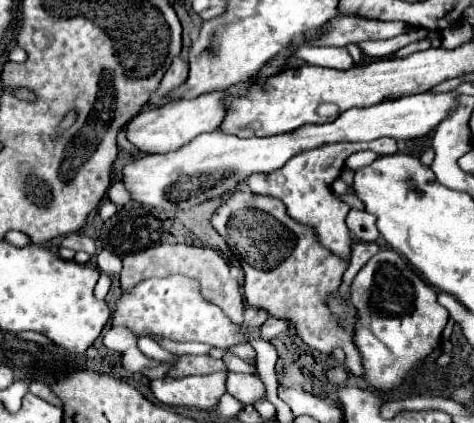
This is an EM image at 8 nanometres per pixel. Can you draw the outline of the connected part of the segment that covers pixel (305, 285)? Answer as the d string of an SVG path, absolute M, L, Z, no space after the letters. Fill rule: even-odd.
M235 189L229 199L215 209L211 225L227 241L229 249L243 267L243 291L249 305L267 309L273 317L289 321L301 341L319 353L329 355L333 347L341 345L345 351L345 369L351 375L363 375L361 357L353 341L343 327L337 325L337 319L325 303L341 285L341 277L349 261L329 249L325 251L313 227L291 219L281 199L269 195Z

